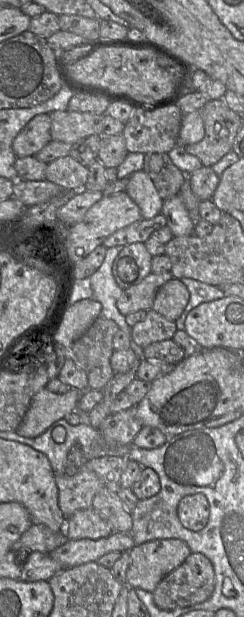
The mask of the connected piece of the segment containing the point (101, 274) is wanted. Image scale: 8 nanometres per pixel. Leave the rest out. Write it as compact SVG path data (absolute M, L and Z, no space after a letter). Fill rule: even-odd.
M124 246L108 248L103 263L89 277L92 289L90 299L101 304L101 317L113 320L120 330L130 335L131 327L117 308L117 301L121 297L123 289L117 284L112 274L113 262L122 247Z

